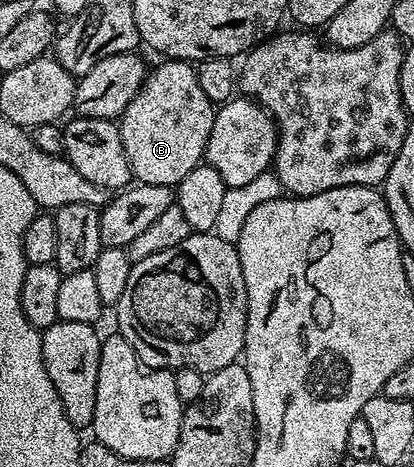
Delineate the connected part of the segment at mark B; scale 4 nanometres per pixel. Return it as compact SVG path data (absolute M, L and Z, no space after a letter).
M165 59L145 76L131 105L121 114L123 149L137 183L176 188L205 158L215 105L199 86L197 68L184 59Z

